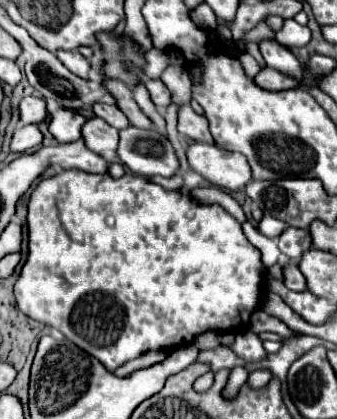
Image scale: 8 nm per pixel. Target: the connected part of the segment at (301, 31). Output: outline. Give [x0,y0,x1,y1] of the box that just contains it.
[276,19,311,47]

